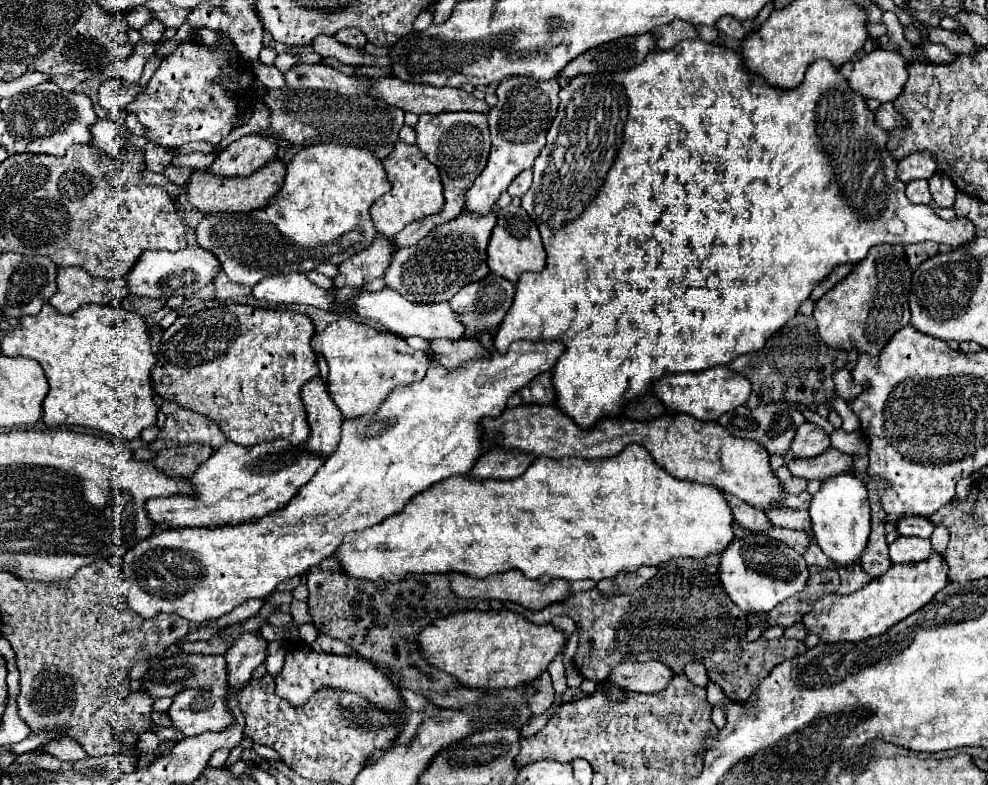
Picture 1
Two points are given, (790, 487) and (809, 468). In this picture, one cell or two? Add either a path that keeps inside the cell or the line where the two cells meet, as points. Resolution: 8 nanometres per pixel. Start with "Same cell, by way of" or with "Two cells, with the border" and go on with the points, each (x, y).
Two cells, with the border (786, 464), (786, 466), (789, 467), (789, 471), (791, 471), (791, 473), (794, 476), (806, 479), (808, 481)

